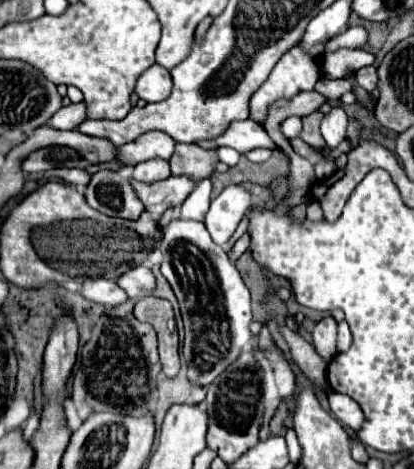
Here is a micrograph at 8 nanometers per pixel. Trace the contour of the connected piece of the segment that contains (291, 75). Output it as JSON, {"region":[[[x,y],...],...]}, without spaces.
{"region":[[[296,45],[272,69],[266,83],[250,99],[250,117],[264,121],[266,109],[278,99],[290,99],[300,91],[312,91],[320,79],[320,59],[304,55]]]}

